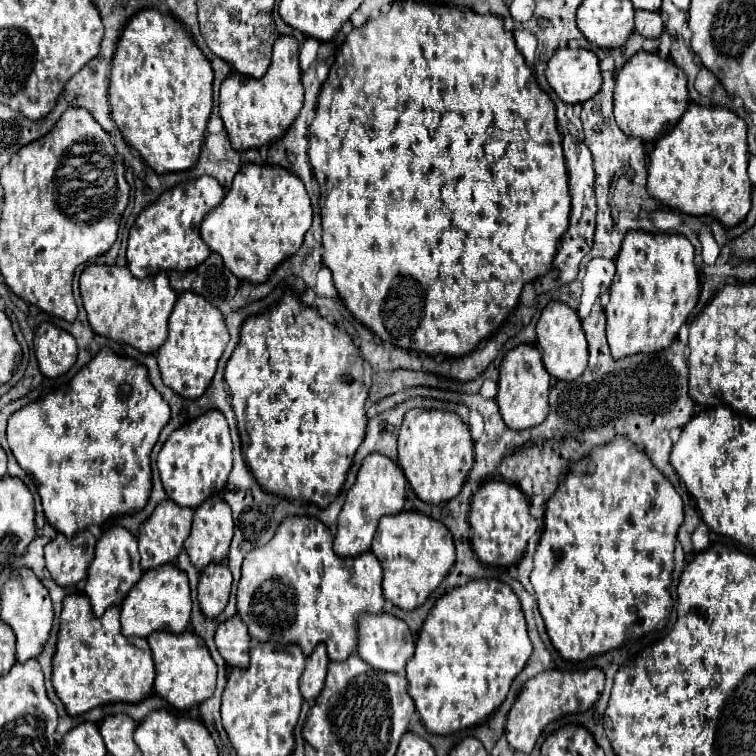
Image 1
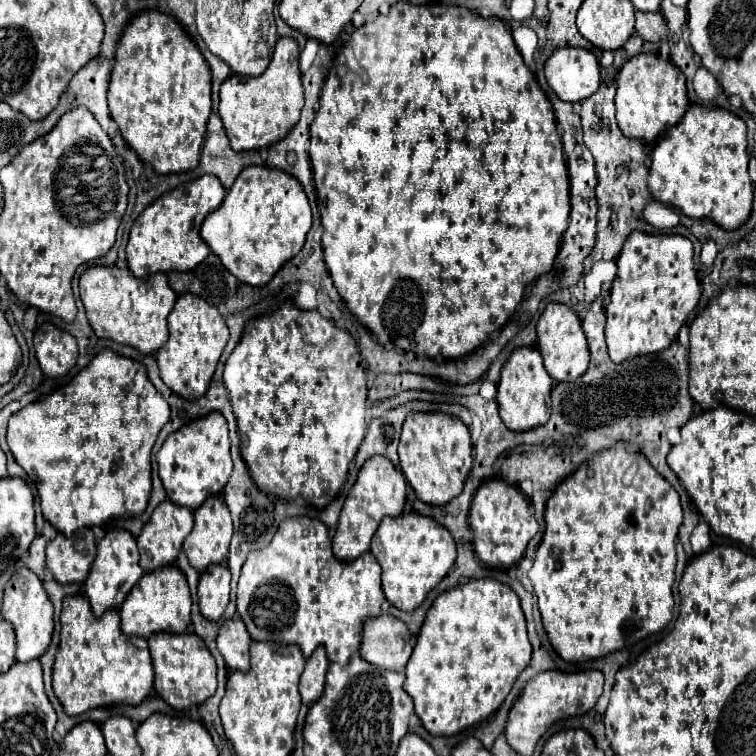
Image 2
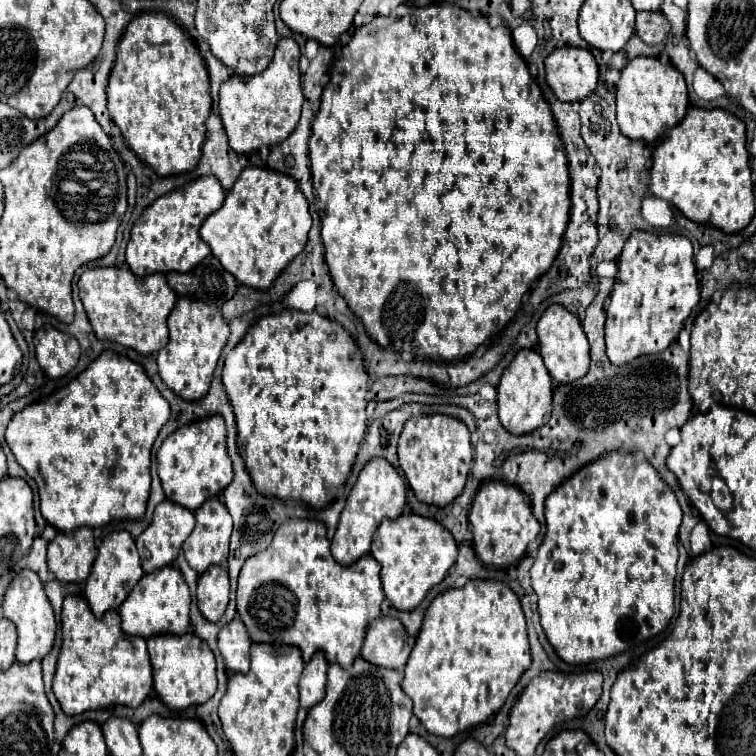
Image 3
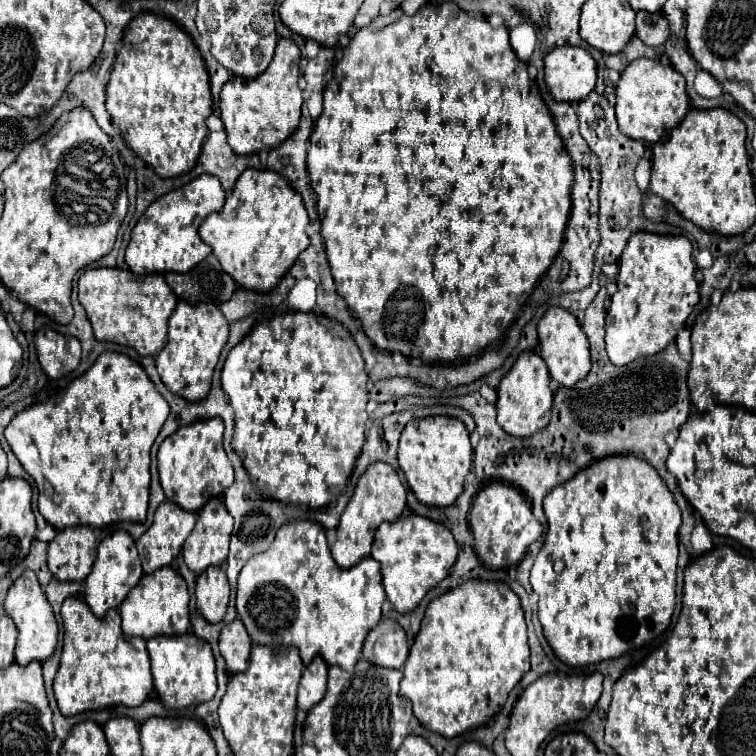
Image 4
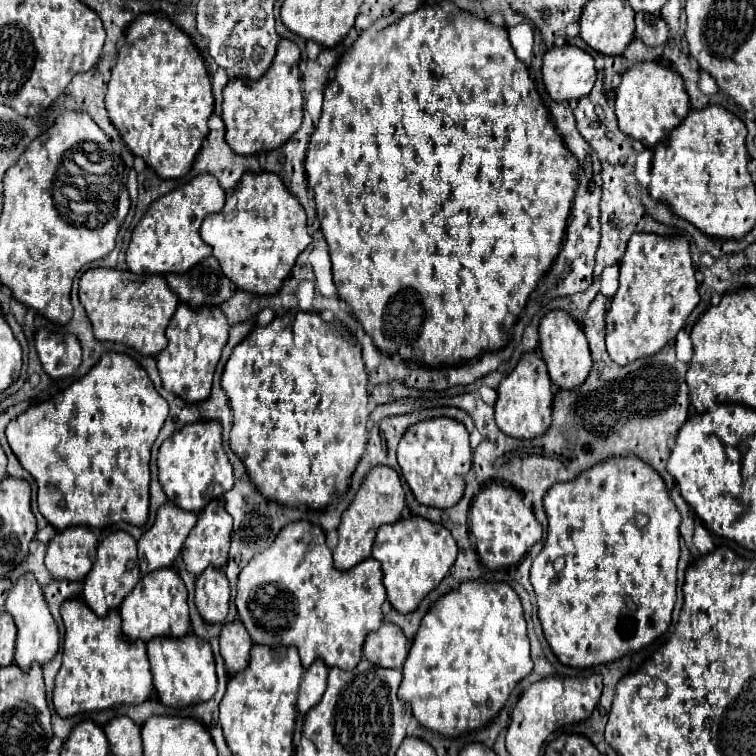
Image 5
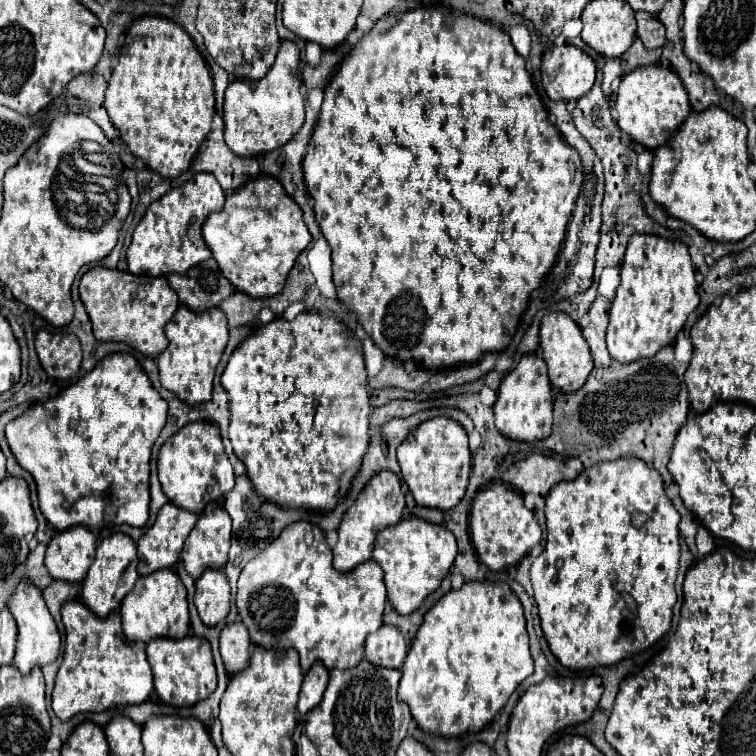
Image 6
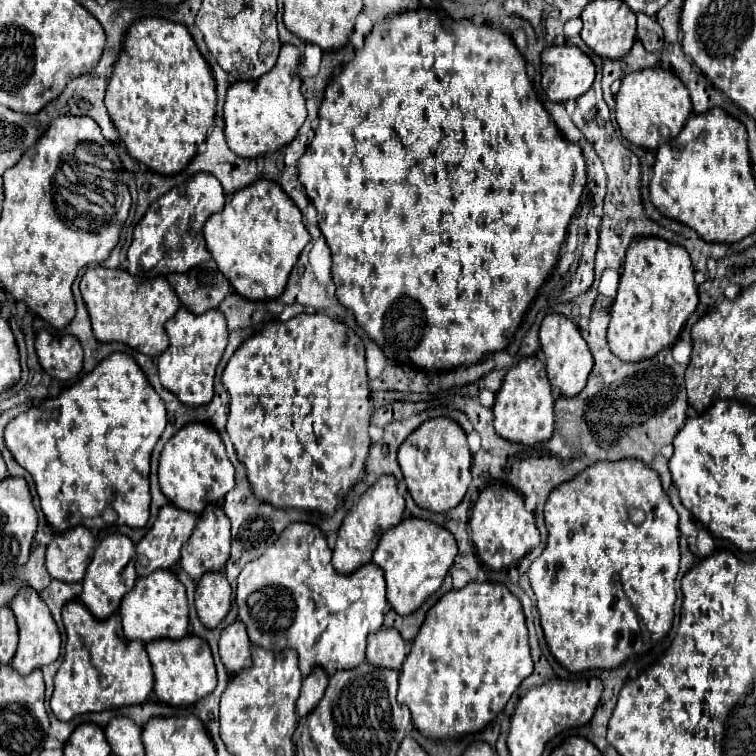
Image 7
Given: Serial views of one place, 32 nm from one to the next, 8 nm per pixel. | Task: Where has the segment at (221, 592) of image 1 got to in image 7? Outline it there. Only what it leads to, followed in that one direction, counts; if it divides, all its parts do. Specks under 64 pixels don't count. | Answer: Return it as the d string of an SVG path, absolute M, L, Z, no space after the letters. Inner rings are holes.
M206 572L196 582L196 610L206 628L216 628L230 612L230 584L222 572Z

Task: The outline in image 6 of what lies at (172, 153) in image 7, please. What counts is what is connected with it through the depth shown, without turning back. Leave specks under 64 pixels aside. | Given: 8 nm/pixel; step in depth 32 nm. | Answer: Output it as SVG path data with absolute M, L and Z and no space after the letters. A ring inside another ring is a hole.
M142 16L130 24L118 64L108 82L106 110L130 152L136 158L142 158L148 168L164 178L176 178L190 168L204 136L210 132L210 120L214 116L214 84L204 58L184 28L160 16Z

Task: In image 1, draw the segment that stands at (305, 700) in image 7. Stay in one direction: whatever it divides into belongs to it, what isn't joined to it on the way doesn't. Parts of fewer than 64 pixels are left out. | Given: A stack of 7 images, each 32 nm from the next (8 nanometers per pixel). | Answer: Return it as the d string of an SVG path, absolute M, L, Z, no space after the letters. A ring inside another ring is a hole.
M318 644L314 648L314 652L308 656L306 660L306 670L300 678L300 692L304 696L304 700L314 700L322 686L324 686L324 678L328 672L328 654L326 654L326 646Z

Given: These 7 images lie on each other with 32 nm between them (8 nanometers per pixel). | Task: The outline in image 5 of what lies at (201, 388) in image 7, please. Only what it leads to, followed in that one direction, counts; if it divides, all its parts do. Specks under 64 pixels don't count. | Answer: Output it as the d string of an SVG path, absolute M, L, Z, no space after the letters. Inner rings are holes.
M178 304L174 318L166 330L168 346L158 354L158 372L166 390L174 392L186 402L200 402L210 396L212 376L220 360L222 348L228 342L228 320L220 308L188 308L188 304Z

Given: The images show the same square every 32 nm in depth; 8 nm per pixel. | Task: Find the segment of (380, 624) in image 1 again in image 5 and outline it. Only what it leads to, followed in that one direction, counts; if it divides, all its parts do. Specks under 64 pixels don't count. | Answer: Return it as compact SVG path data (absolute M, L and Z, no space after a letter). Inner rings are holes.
M382 622L376 632L366 636L364 658L382 668L402 668L408 656L408 640L392 622Z

